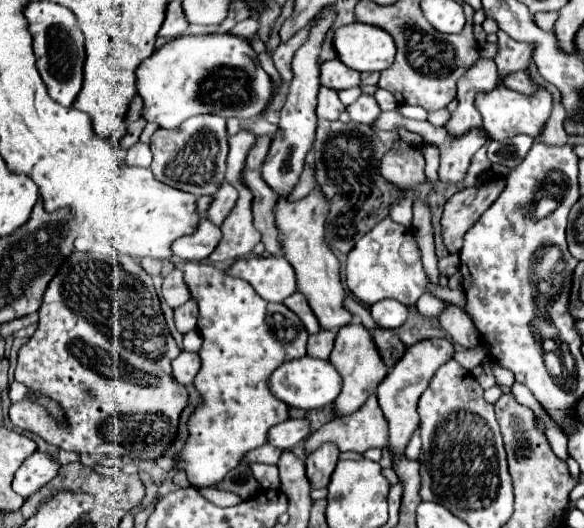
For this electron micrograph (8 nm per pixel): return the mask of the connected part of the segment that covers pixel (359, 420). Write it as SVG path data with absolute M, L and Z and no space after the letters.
M376 395L368 397L368 401L358 411L354 411L352 415L332 419L324 427L314 431L306 439L306 455L310 455L314 449L318 449L324 443L336 443L340 451L356 451L356 453L364 453L366 449L372 449L372 447L384 449L388 445L388 423L386 423L386 419L378 407Z

